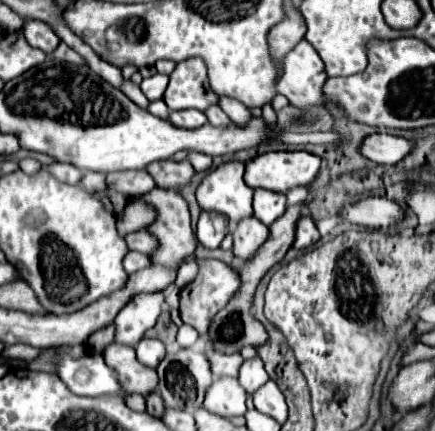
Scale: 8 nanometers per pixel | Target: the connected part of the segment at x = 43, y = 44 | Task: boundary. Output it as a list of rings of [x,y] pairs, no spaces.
[[[36,19],[26,21],[24,27],[22,27],[22,33],[24,33],[26,41],[28,41],[32,47],[42,49],[44,53],[54,51],[54,49],[58,47],[58,43],[60,43],[58,35],[56,35],[56,33],[54,33],[46,23],[36,21]]]

